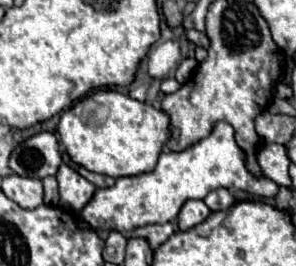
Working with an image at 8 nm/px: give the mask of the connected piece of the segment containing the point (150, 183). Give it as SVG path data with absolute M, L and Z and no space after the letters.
M217 122L209 136L195 142L187 150L161 152L157 166L151 172L131 178L117 178L111 188L97 190L81 214L95 230L133 232L135 228L147 224L173 222L183 202L191 198L203 200L215 188L237 188L255 196L275 198L279 194L279 186L267 176L255 176L249 172L245 160L243 150L235 142L233 128L227 122Z

